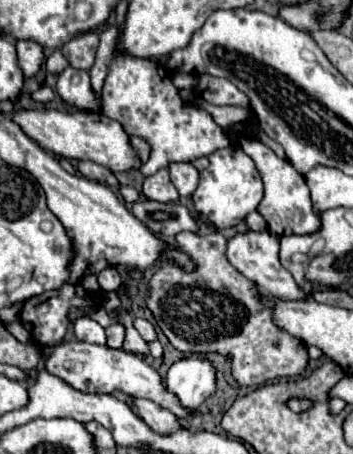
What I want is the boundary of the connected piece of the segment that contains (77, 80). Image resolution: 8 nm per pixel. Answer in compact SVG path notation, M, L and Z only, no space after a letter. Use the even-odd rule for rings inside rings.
M67 66L57 80L57 92L67 104L73 104L83 110L97 110L99 100L91 90L89 84L89 72L77 70L73 66Z

